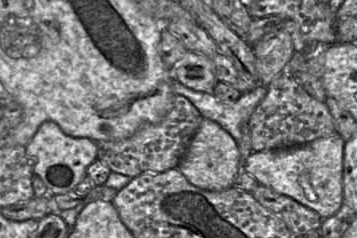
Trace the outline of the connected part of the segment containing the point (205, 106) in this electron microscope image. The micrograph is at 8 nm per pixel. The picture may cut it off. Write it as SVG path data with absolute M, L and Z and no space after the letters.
M172 76L171 88L174 94L187 98L200 112L203 118L218 123L237 142L242 138L241 128L248 124L249 119L267 94L266 86L244 92L235 102L224 103L213 94L192 90Z

